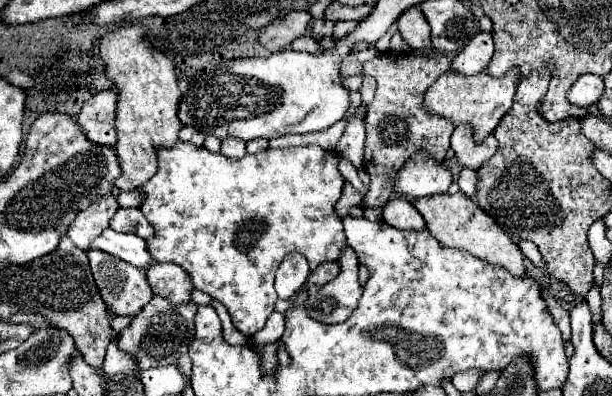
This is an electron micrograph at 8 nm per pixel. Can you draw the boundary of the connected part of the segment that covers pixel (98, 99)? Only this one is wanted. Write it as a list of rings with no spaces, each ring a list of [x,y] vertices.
[[[101,90],[83,104],[77,122],[81,122],[81,128],[85,130],[91,142],[115,146],[117,138],[115,114],[117,114],[117,92]]]

